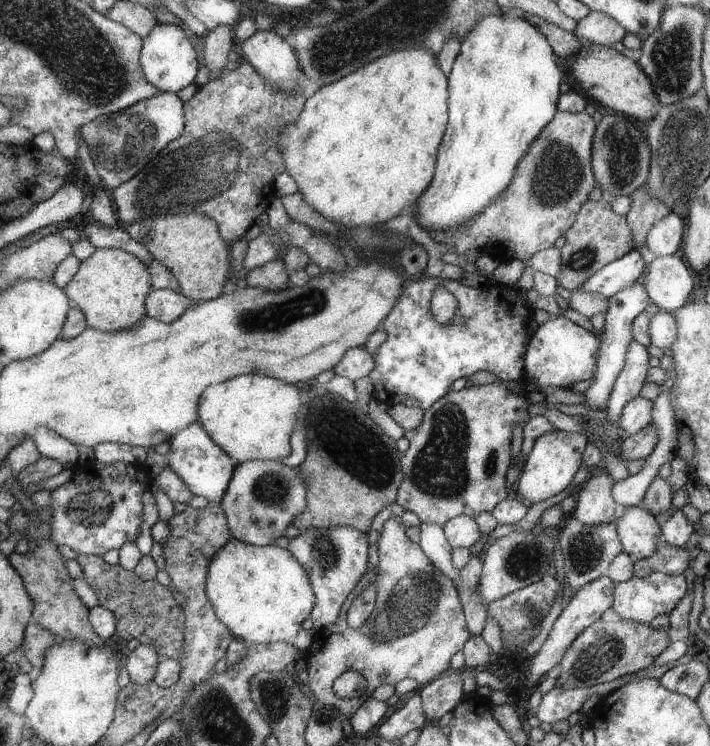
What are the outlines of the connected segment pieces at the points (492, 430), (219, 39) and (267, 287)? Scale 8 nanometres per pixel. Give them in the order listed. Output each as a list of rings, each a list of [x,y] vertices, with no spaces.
[[[491,382],[485,386],[469,386],[459,392],[447,392],[441,400],[427,408],[423,412],[421,424],[413,430],[405,430],[409,448],[401,458],[405,478],[397,494],[397,504],[403,508],[403,512],[413,512],[421,520],[421,524],[443,528],[453,518],[475,518],[483,510],[491,512],[501,500],[505,500],[505,472],[511,466],[511,430],[517,424],[521,424],[521,428],[527,424],[527,406],[531,404],[531,400],[533,396],[529,392],[511,392],[501,382]]]
[[[217,26],[213,32],[207,32],[201,38],[203,46],[203,64],[209,70],[209,76],[219,76],[221,68],[227,68],[229,50],[235,46],[233,28]]]
[[[281,258],[243,274],[243,278],[247,280],[249,288],[259,288],[265,292],[285,292],[289,288],[289,274]]]

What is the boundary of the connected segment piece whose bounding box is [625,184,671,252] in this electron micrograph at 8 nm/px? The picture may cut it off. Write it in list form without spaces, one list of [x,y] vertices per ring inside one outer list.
[[[645,184],[641,188],[637,188],[629,198],[633,202],[631,202],[631,210],[629,210],[629,214],[625,218],[627,218],[627,226],[631,230],[633,250],[637,252],[637,248],[647,246],[647,234],[649,234],[649,230],[659,220],[663,220],[671,210],[663,202],[651,198],[645,192]]]

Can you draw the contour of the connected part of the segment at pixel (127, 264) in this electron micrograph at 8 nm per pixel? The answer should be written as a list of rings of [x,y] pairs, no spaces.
[[[95,250],[87,260],[81,262],[75,278],[63,288],[63,292],[73,306],[65,318],[59,338],[71,340],[85,328],[101,332],[121,332],[133,328],[139,320],[145,318],[145,300],[151,292],[151,274],[147,270],[147,264],[139,262],[139,258],[129,252]]]

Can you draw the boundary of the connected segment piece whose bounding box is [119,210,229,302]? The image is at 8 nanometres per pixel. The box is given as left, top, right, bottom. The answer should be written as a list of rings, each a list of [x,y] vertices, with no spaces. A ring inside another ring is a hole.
[[[193,210],[191,214],[165,214],[165,216],[151,216],[141,218],[131,224],[119,224],[133,240],[139,244],[145,244],[145,248],[151,252],[155,262],[161,262],[163,268],[167,268],[175,280],[179,282],[179,294],[189,300],[215,300],[221,296],[221,288],[225,284],[229,274],[229,252],[227,244],[217,236],[215,220],[209,216]]]

